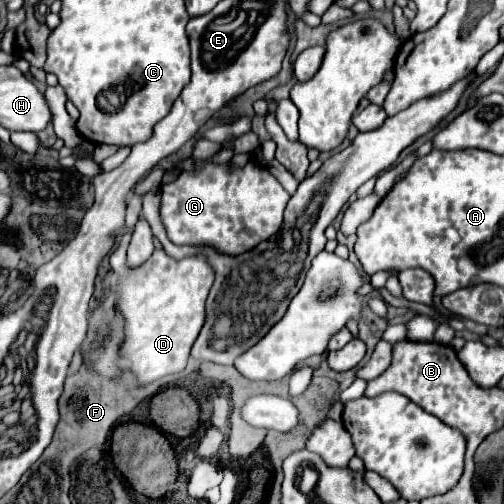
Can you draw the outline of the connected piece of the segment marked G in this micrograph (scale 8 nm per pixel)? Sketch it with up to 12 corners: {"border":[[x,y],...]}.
{"border":[[206,164],[162,186],[174,244],[248,252],[290,194],[266,168]]}

